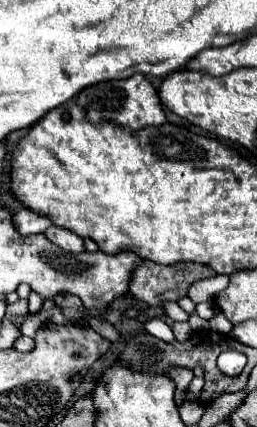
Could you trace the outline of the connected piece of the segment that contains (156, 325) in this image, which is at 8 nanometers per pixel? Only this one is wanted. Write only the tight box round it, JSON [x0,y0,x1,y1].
[143,318,175,343]

